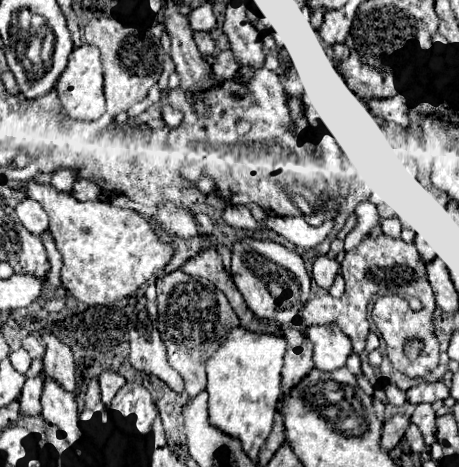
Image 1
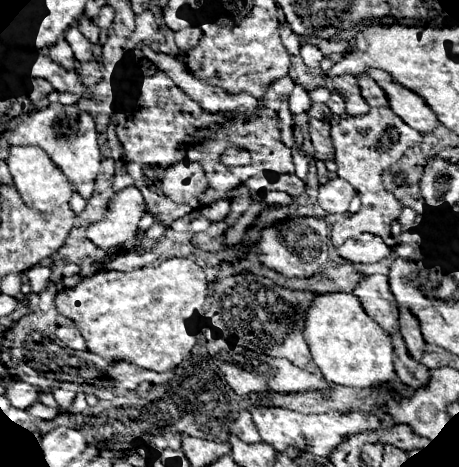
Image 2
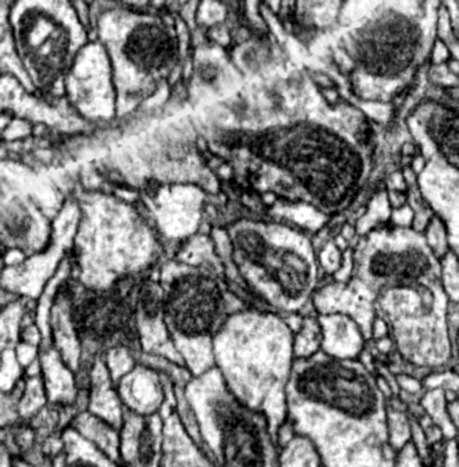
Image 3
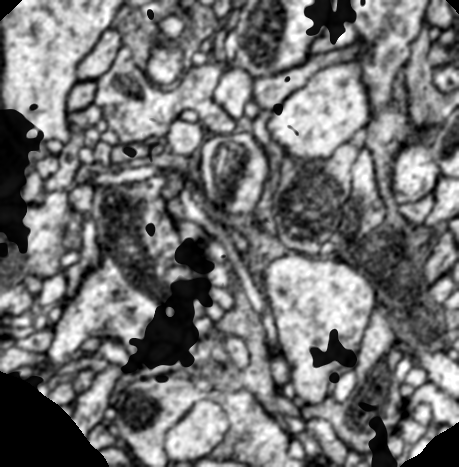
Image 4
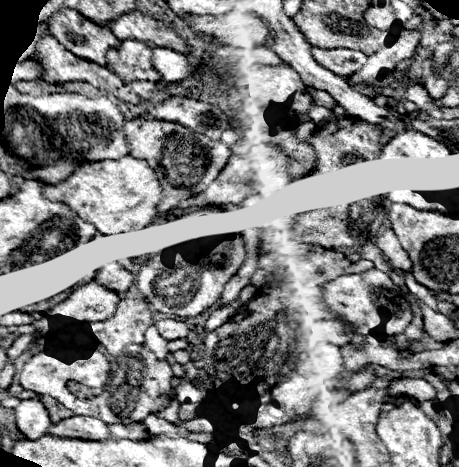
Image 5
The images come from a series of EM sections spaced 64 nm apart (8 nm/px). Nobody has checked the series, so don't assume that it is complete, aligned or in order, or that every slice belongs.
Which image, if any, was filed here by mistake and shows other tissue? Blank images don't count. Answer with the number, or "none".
none

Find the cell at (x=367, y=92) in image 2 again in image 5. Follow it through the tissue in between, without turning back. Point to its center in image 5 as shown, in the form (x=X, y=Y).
(x=134, y=432)

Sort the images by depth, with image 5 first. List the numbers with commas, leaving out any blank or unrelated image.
5, 3, 1, 4, 2

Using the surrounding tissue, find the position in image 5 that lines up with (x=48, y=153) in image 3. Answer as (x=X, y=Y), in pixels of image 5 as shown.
(x=383, y=99)

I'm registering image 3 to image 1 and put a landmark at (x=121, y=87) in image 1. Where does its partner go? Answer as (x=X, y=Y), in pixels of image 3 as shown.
(x=138, y=81)

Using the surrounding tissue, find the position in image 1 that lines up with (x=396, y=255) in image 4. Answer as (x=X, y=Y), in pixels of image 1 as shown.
(x=96, y=345)

